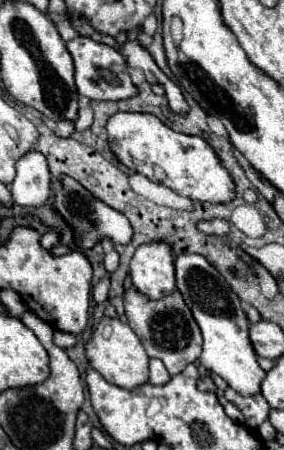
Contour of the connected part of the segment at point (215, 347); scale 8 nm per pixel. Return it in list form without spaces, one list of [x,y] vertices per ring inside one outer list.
[[[177,255],[175,269],[177,289],[183,293],[183,299],[193,311],[193,317],[197,319],[203,333],[203,353],[199,357],[201,365],[225,379],[227,385],[243,397],[259,393],[267,373],[257,363],[257,353],[249,341],[249,319],[237,293],[203,255]]]

